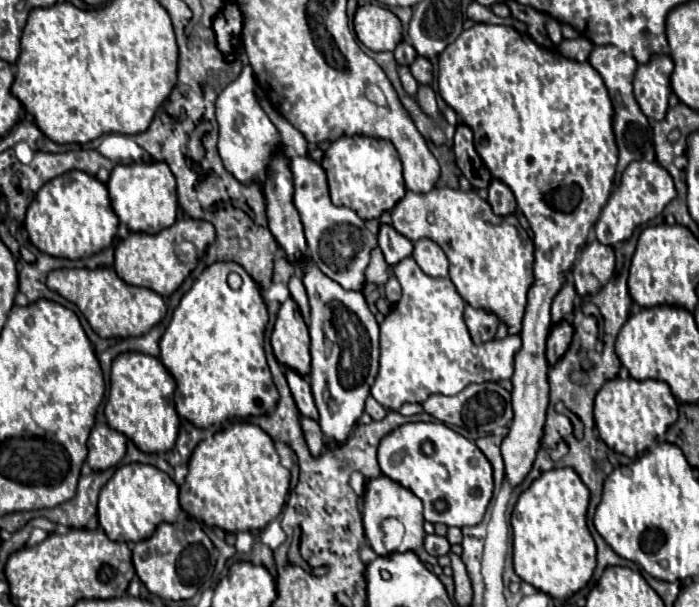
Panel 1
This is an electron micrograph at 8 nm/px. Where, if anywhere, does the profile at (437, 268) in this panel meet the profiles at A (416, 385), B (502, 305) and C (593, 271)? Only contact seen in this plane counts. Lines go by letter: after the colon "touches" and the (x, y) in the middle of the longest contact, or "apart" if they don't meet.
A: touches (424, 271)
B: touches (440, 247)
C: apart

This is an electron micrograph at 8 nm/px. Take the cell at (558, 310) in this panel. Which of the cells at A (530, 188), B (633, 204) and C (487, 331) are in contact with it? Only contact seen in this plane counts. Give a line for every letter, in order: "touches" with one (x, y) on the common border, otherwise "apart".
A: touches (554, 296)
B: apart
C: apart

